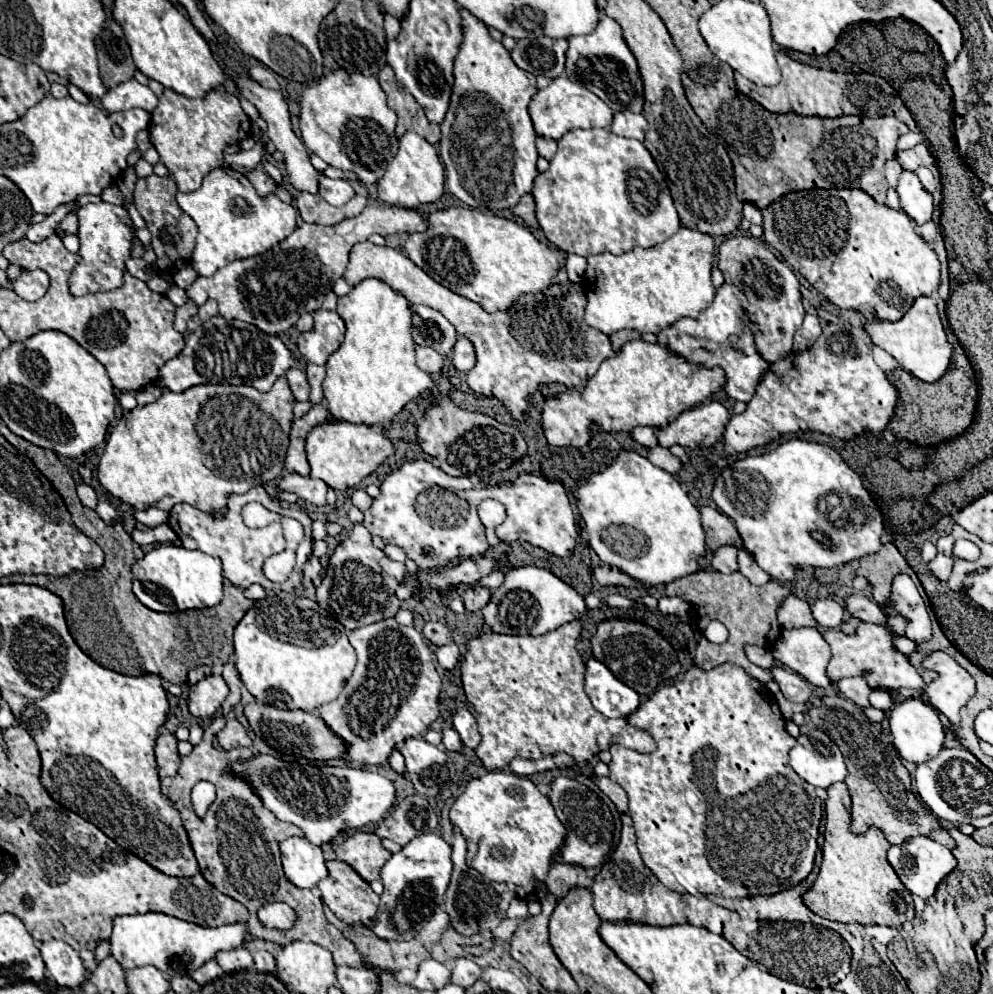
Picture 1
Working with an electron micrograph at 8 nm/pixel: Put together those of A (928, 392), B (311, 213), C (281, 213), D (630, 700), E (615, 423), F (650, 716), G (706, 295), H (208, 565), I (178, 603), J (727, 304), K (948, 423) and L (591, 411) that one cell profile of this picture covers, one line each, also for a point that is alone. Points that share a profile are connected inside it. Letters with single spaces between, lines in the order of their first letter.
A K
B
C
D
E L
F
G
H I
J

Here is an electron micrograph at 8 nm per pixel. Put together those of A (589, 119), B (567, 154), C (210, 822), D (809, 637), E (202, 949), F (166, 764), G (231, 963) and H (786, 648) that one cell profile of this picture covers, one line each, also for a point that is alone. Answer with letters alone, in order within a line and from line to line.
A
B
C
D H
E
F
G

